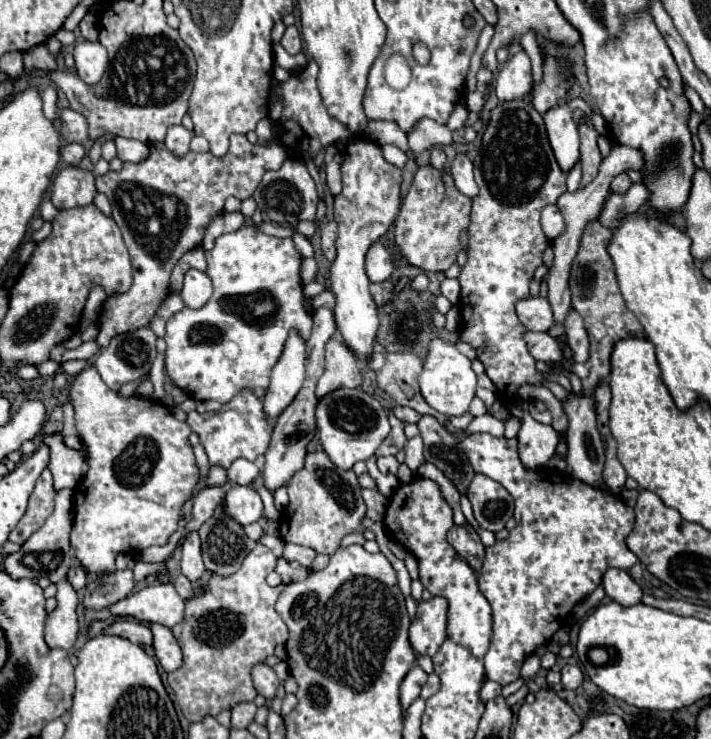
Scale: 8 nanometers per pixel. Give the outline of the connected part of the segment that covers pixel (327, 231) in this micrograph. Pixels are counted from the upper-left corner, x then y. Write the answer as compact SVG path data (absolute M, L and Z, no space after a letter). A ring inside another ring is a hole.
M326 222L320 226L320 236L322 236L322 250L324 250L324 256L332 262L334 256L336 256L336 248L334 248L334 242L336 242L336 222Z

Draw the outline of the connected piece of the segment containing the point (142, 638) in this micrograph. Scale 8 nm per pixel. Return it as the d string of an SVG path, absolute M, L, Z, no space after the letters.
M122 620L122 622L116 622L116 624L110 624L108 628L102 630L102 634L114 634L114 636L122 636L130 642L136 642L136 644L146 644L146 646L152 646L152 634L150 630L136 622L136 620Z

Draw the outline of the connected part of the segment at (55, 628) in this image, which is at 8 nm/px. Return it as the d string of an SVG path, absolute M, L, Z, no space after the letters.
M68 580L58 582L56 588L58 588L58 594L56 594L58 606L46 618L44 636L50 648L62 648L70 652L78 636L78 614L76 614L78 596Z

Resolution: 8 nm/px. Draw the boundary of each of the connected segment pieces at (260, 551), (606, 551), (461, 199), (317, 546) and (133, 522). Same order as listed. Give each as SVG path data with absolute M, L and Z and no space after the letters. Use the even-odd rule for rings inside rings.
M258 542L236 574L230 574L228 578L212 574L206 582L206 590L200 590L186 600L184 622L172 628L172 634L182 648L184 662L178 670L168 674L168 684L176 694L182 714L190 722L216 716L222 710L230 710L232 704L252 702L258 696L250 680L250 668L264 662L274 654L278 644L288 640L288 628L274 610L284 584L268 586L266 582L266 576L274 566L274 552Z
M470 434L470 436L466 436L466 438L460 440L460 448L466 452L466 456L468 456L468 460L470 460L474 472L482 472L482 474L494 478L496 482L500 482L500 484L514 496L514 502L516 502L516 510L514 510L516 528L510 530L508 540L496 540L494 546L486 548L486 558L484 558L484 568L482 568L484 572L478 574L480 592L484 594L484 598L486 598L486 600L490 602L490 606L492 606L492 632L494 632L494 634L492 634L490 650L488 650L486 656L484 656L486 678L498 682L500 686L506 686L506 684L518 680L518 676L520 676L520 666L522 666L524 658L530 656L530 654L534 654L538 646L544 646L544 644L548 644L548 642L554 638L554 634L566 624L566 620L568 620L572 608L574 608L580 600L584 600L586 596L590 596L590 594L594 592L594 588L602 582L602 576L604 576L604 572L606 572L608 568L630 570L630 568L638 562L636 554L632 554L632 550L628 550L628 546L626 546L626 538L628 538L628 534L632 532L636 518L634 518L634 510L632 510L630 506L626 506L626 504L622 502L622 498L618 498L618 496L604 494L604 492L600 492L600 490L596 490L596 488L592 488L592 486L588 486L588 484L584 484L584 482L580 482L580 480L576 480L576 478L570 478L570 476L566 476L566 474L562 476L562 474L558 474L556 470L550 470L550 468L548 468L548 470L540 470L540 472L528 470L528 468L520 462L520 456L518 456L518 440L516 440L516 438L496 438L496 436L490 436L490 434Z
M420 166L394 224L394 242L402 256L424 272L446 272L462 250L460 234L468 228L470 206L472 200L456 190L454 180L446 170Z
M308 452L304 468L300 468L288 480L290 504L280 520L280 536L284 542L310 546L320 554L334 554L342 536L356 532L360 520L366 516L366 506L360 496L360 484L352 470L340 470L334 466L326 452Z
M86 366L74 378L68 402L72 402L74 406L76 430L86 444L90 466L88 474L84 476L86 484L82 480L80 486L74 488L74 524L70 544L76 558L86 570L106 574L116 570L116 554L138 554L148 546L164 544L168 536L176 530L180 508L198 480L198 466L194 462L192 446L188 444L188 436L192 430L186 422L176 420L170 408L152 398L142 398L136 394L122 398L118 392L102 382L94 366Z

